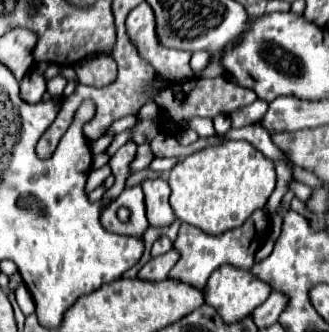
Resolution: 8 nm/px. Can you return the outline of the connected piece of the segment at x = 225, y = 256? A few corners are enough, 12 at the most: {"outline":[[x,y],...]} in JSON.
{"outline":[[267,215],[207,235],[181,223],[169,279],[203,289],[223,265],[251,269]]}

